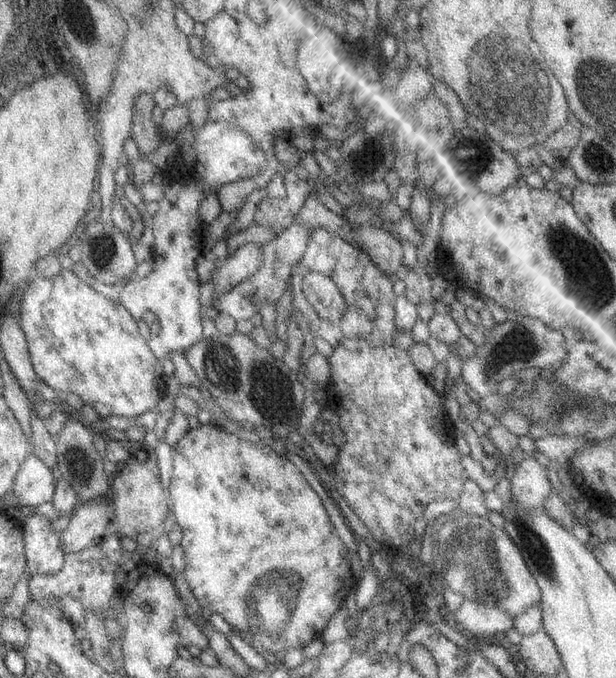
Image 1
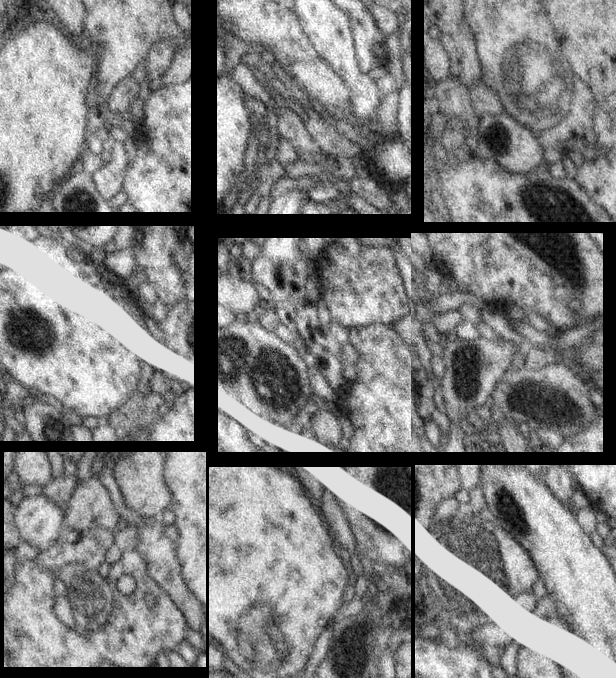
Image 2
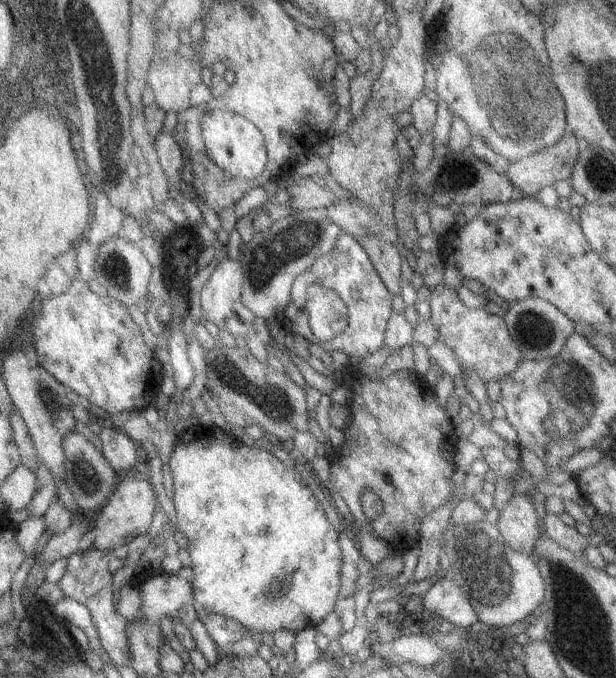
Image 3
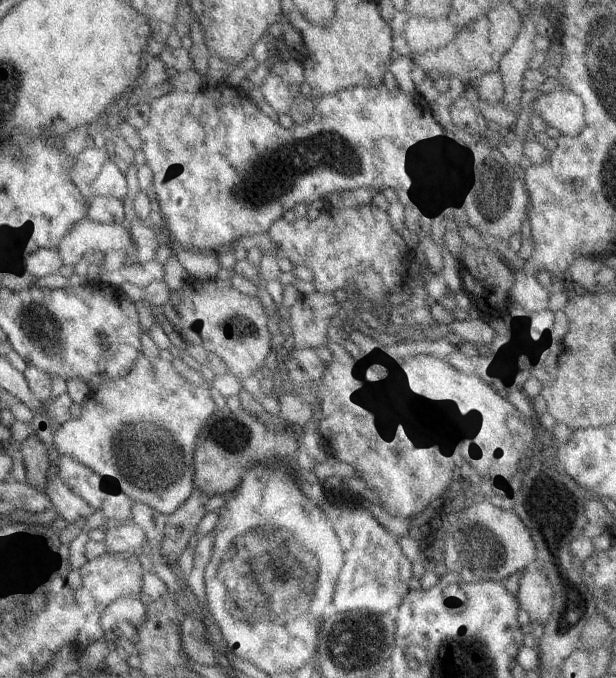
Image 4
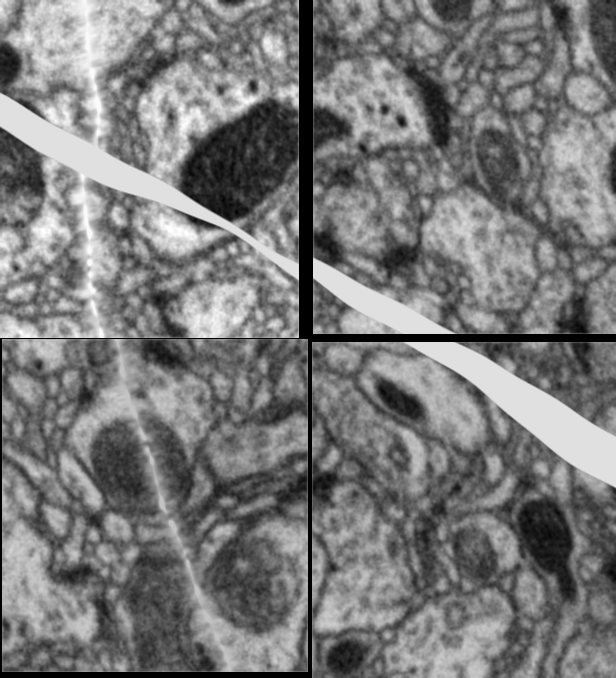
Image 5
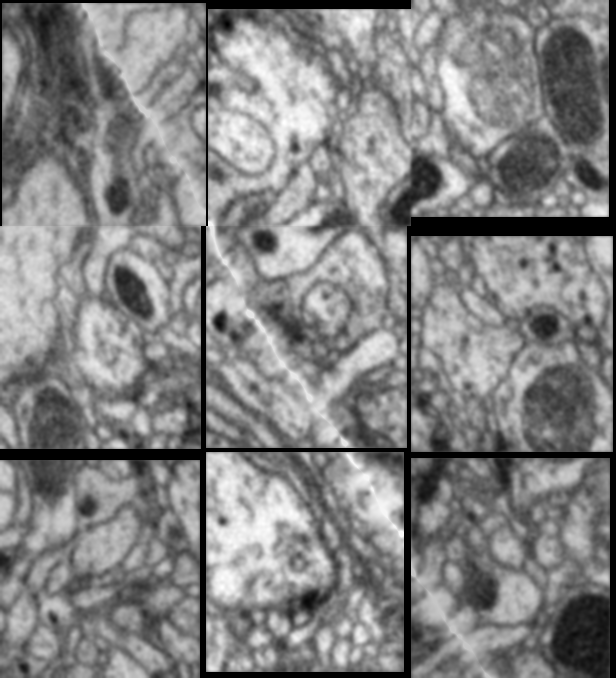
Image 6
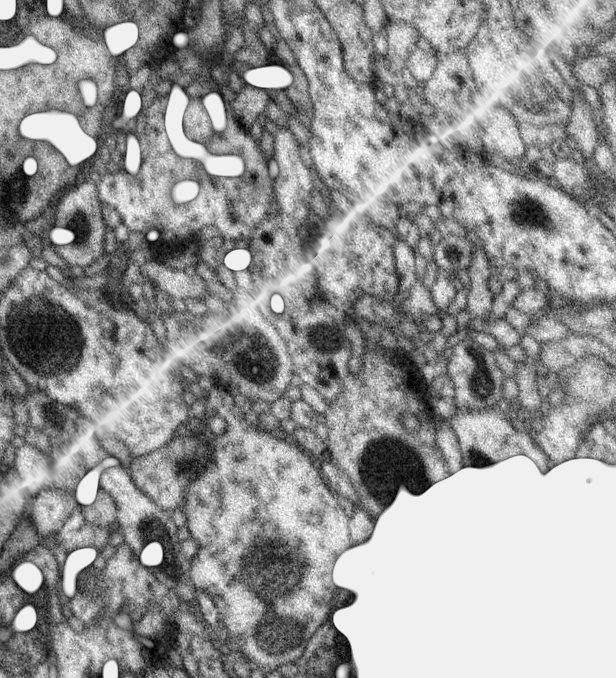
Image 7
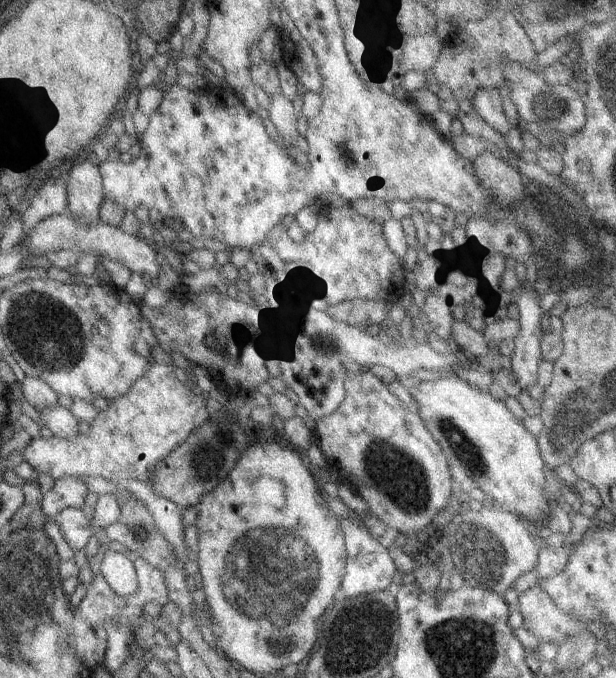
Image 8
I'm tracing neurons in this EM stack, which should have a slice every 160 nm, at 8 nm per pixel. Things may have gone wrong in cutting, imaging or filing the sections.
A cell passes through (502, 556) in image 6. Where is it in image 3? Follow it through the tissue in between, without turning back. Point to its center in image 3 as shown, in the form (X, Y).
(516, 523)

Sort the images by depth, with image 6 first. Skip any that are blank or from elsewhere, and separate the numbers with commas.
6, 3, 1, 2, 7, 8, 4, 5

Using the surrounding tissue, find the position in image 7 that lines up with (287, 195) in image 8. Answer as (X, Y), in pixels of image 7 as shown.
(283, 198)

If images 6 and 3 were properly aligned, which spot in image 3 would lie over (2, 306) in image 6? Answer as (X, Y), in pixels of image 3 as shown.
(3, 304)

